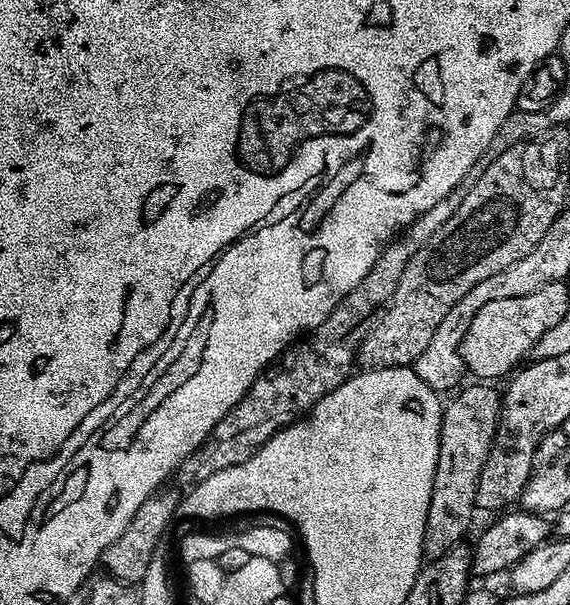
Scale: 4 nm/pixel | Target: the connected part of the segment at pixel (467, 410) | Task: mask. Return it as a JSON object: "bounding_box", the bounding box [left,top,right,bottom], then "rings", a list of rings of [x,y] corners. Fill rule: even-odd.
{"bounding_box":[422,384,499,560],"rings":[[[474,384],[467,390],[459,389],[451,402],[442,407],[442,423],[440,424],[440,452],[436,460],[436,476],[432,480],[432,500],[428,504],[428,520],[424,528],[422,553],[433,560],[447,554],[453,546],[459,545],[476,515],[476,484],[480,480],[480,472],[488,460],[488,452],[494,443],[494,433],[498,427],[499,391],[494,391],[490,384]]]}

